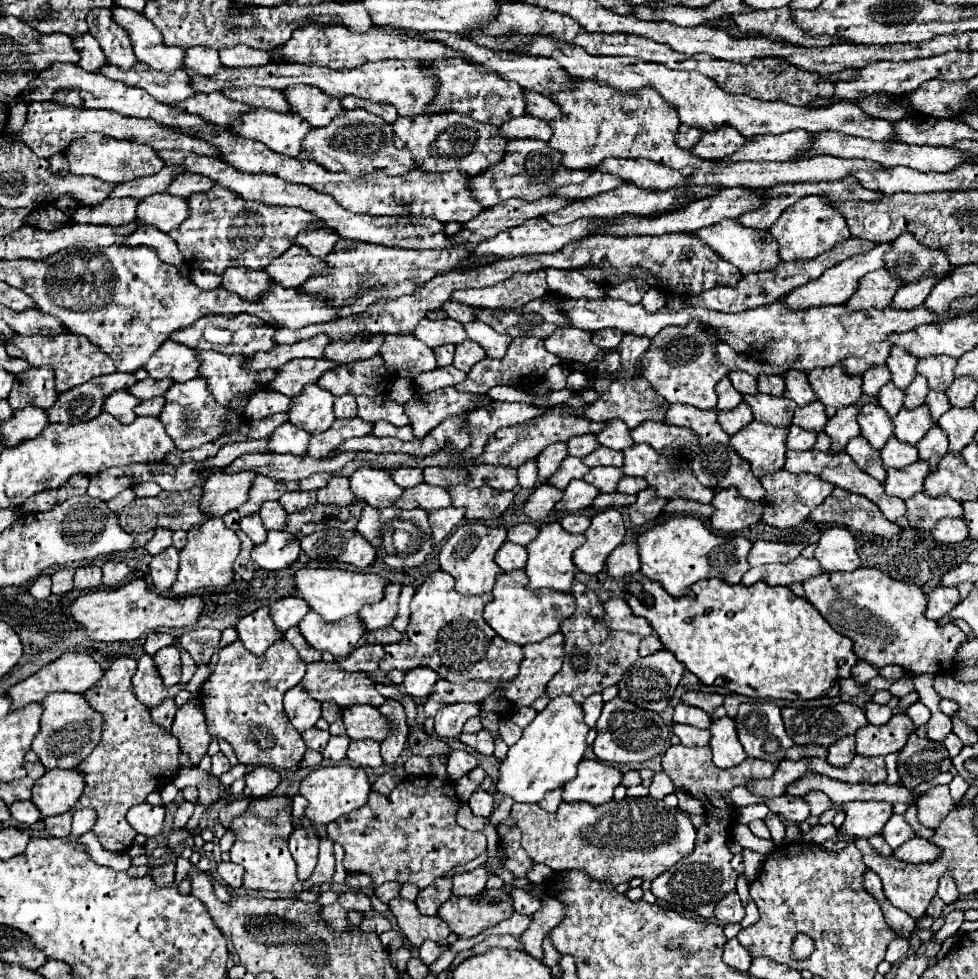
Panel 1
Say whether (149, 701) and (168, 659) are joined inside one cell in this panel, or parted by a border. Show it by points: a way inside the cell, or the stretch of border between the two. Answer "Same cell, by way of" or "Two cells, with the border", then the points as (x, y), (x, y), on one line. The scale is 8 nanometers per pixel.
Two cells, with the border (152, 656), (153, 662), (156, 664), (156, 669), (158, 670), (158, 673), (160, 674), (160, 677), (162, 678), (164, 685), (166, 687), (178, 687)

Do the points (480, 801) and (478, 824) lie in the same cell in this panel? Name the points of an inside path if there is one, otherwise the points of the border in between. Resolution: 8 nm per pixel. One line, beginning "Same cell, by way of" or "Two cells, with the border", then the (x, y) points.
Two cells, with the border (467, 803), (470, 806), (470, 809), (472, 810), (472, 813), (474, 813), (474, 815), (483, 818)

